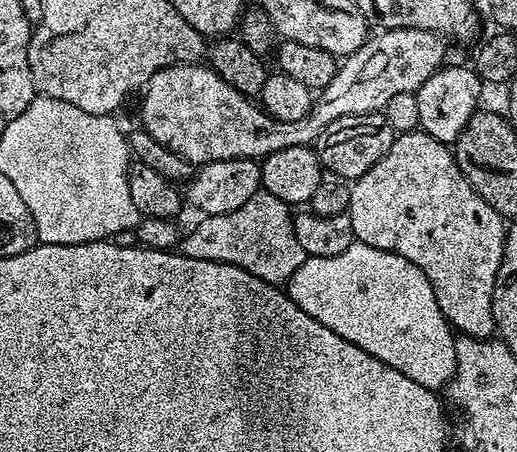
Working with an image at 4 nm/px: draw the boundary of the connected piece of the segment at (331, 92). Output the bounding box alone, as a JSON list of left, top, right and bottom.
[140,28,448,164]

